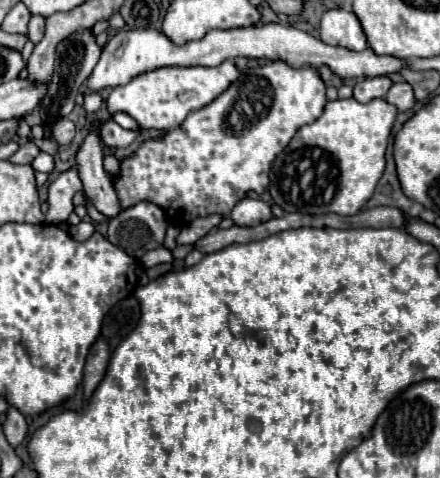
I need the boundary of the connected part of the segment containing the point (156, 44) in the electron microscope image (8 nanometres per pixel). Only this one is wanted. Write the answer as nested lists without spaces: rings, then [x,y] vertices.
[[[268,23],[268,25],[252,25],[252,27],[238,27],[238,29],[214,29],[204,39],[188,41],[184,45],[174,45],[160,29],[124,29],[118,31],[104,47],[102,57],[98,65],[94,67],[92,75],[88,77],[88,89],[100,91],[104,87],[118,87],[126,85],[132,77],[154,71],[160,67],[218,67],[224,59],[234,57],[248,57],[248,59],[280,59],[292,67],[320,67],[328,65],[336,75],[342,79],[354,79],[354,77],[376,77],[376,75],[388,75],[392,71],[400,71],[404,67],[404,61],[398,57],[382,55],[378,57],[372,49],[364,49],[362,53],[348,51],[344,47],[330,47],[324,45],[324,41],[308,35],[306,31],[300,31],[292,25],[280,25],[280,23]]]

